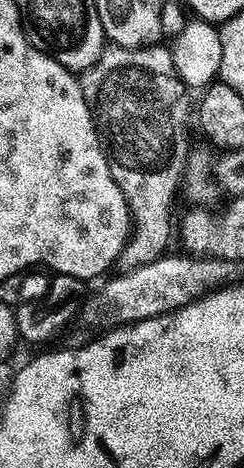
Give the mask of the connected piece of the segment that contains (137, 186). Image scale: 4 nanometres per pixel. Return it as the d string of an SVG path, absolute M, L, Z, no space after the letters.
M161 43L145 46L144 49L122 49L106 47L101 51L101 58L79 77L81 90L93 110L93 123L97 126L97 134L101 136L101 144L105 157L109 161L109 170L119 183L119 191L129 204L129 215L132 229L128 241L118 254L115 265L118 270L126 271L135 267L143 267L155 259L166 256L169 245L169 216L173 213L173 195L177 184L181 181L181 172L187 169L185 157L185 125L181 120L185 112L190 112L191 101L185 98L186 86L178 80L173 69L173 54Z

